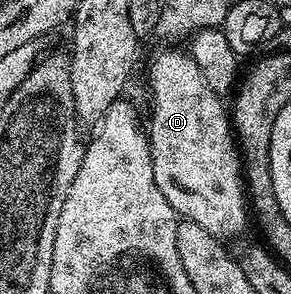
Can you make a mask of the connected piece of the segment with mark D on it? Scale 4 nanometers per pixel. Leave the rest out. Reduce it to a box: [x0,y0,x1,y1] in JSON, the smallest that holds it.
[147,49,247,240]

